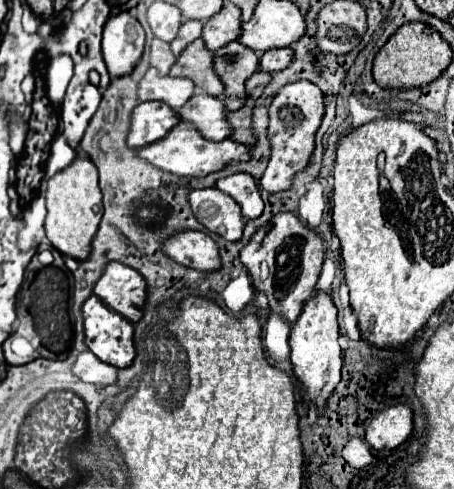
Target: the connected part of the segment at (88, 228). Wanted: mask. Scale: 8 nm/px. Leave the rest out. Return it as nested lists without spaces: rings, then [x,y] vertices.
[[[86,154],[76,156],[70,166],[56,172],[48,180],[46,208],[48,214],[46,214],[44,230],[50,244],[66,256],[84,258],[84,254],[88,254],[88,246],[102,218],[102,192],[98,188],[98,170]]]

